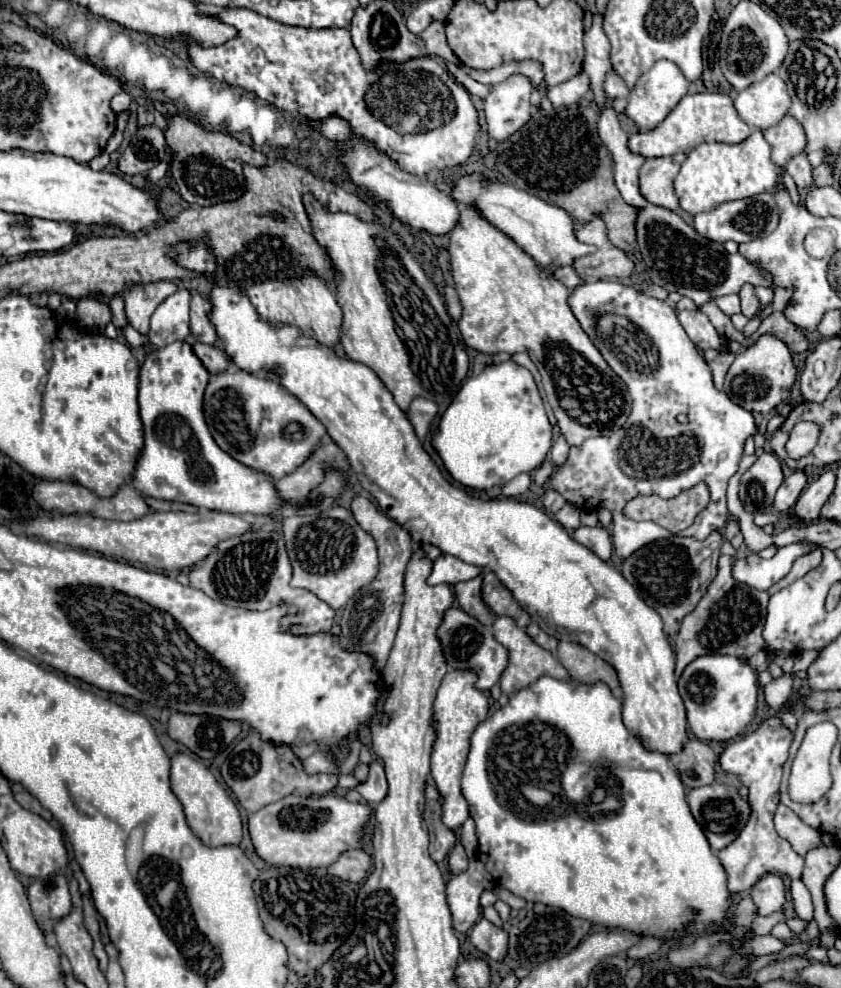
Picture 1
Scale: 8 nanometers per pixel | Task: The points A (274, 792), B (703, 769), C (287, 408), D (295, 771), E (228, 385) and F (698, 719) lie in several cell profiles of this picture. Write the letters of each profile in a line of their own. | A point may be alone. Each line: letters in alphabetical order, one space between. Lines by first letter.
A D
B
C E
F

